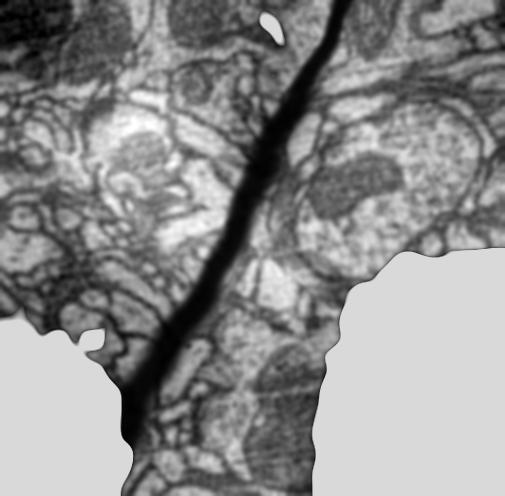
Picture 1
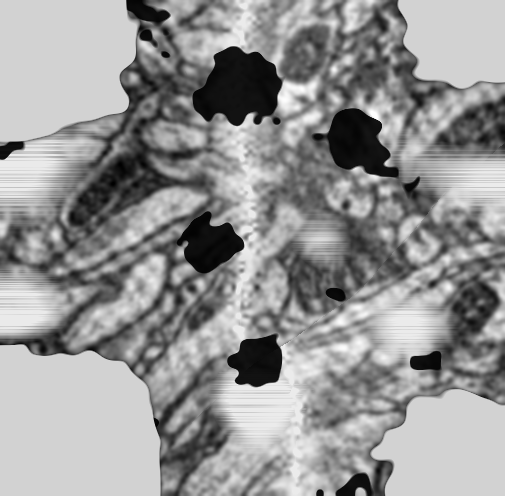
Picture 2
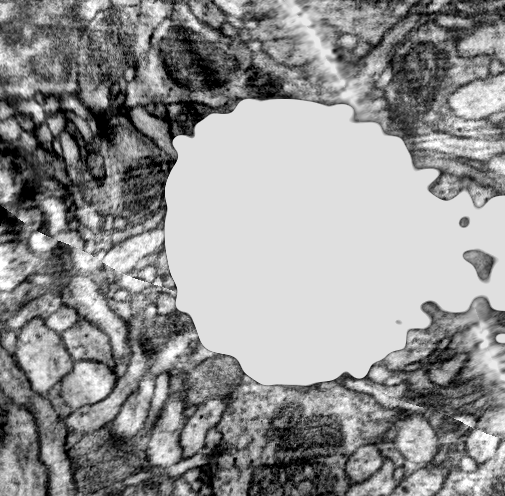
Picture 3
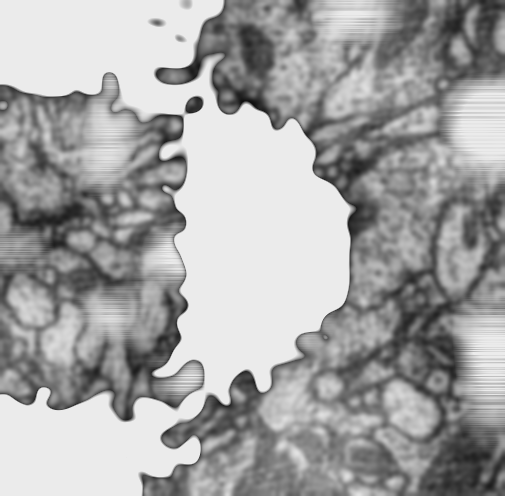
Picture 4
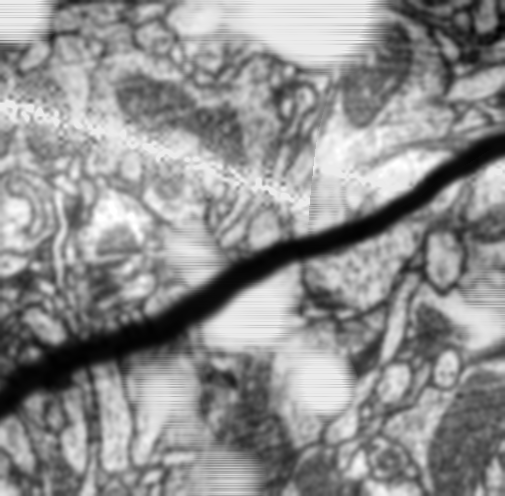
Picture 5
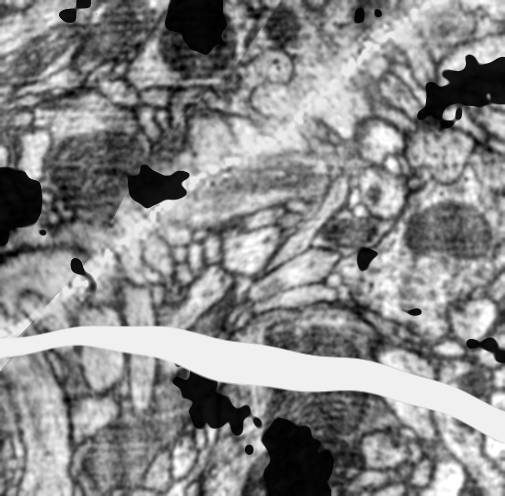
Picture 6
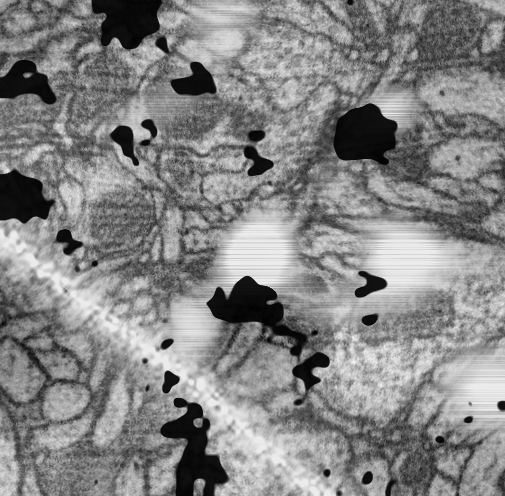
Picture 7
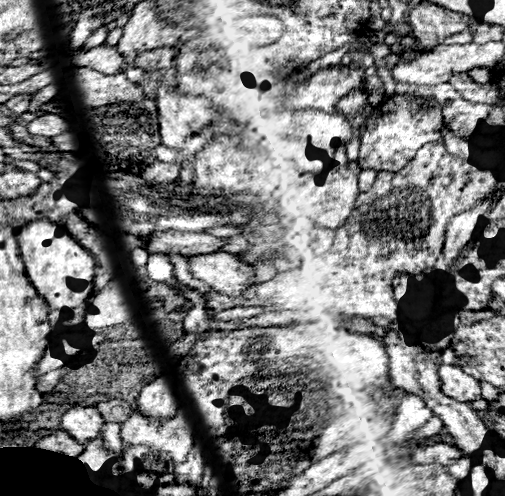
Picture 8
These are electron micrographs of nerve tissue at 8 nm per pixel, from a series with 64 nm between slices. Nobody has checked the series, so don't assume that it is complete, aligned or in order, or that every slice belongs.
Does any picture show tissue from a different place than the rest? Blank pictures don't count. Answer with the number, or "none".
2

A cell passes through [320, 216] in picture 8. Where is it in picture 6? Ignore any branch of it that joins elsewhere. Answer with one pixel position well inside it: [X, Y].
[384, 196]

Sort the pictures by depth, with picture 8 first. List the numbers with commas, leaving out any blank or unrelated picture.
8, 6, 7, 3, 1, 5, 4

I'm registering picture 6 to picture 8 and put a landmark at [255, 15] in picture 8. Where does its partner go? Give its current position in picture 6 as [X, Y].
[267, 54]

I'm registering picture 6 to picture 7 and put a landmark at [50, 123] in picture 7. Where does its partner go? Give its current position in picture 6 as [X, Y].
[35, 78]

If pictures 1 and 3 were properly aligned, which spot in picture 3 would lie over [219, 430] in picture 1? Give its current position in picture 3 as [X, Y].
[228, 479]

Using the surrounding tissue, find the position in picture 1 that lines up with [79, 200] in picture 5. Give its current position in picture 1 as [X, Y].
[102, 120]

